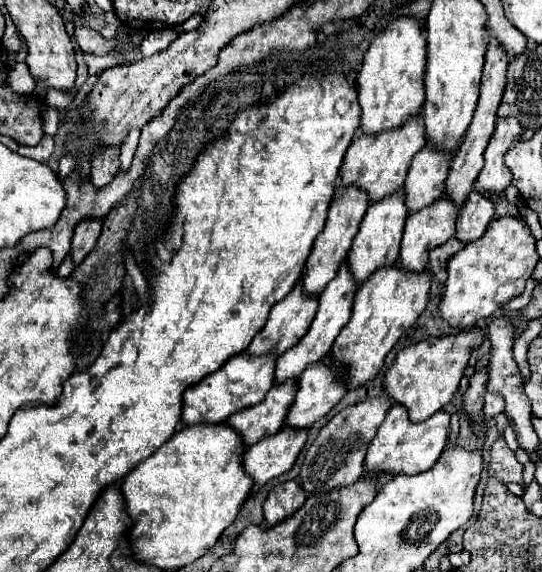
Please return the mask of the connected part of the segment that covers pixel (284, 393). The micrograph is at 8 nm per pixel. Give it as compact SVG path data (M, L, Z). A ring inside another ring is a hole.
M295 381L275 385L261 403L243 409L239 413L233 413L227 419L227 425L239 433L245 447L251 447L257 441L271 437L283 427L285 413L293 401L293 393L295 393Z

